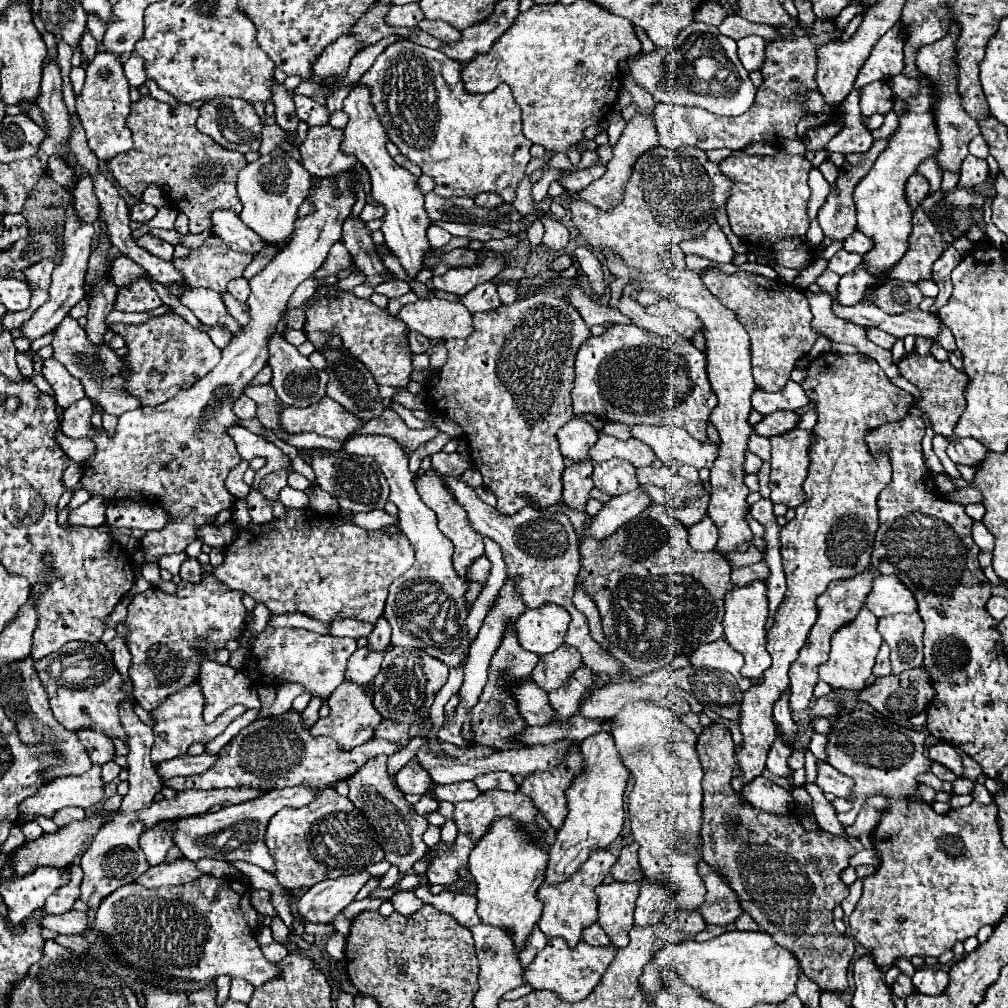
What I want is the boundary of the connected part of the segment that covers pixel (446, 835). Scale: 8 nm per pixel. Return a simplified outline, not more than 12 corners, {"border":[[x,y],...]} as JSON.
{"border":[[454,820],[442,824],[442,840],[452,844],[458,828]]}

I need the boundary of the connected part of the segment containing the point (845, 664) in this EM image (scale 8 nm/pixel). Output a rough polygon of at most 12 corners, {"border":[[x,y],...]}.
{"border":[[862,606],[832,634],[818,668],[834,690],[860,692],[882,636]]}

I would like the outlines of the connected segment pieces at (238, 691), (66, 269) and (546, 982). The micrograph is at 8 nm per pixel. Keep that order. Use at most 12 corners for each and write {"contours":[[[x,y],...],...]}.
{"contours":[[[200,654],[204,720],[234,704],[258,708],[242,670]],[[66,212],[60,264],[48,302],[22,326],[24,338],[52,332],[84,298],[94,226]],[[550,938],[524,972],[536,990],[584,1000],[618,948]]]}

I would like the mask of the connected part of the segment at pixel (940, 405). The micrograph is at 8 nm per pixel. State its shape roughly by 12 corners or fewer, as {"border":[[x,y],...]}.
{"border":[[906,354],[936,434],[950,436],[966,408],[969,378],[950,362]]}

